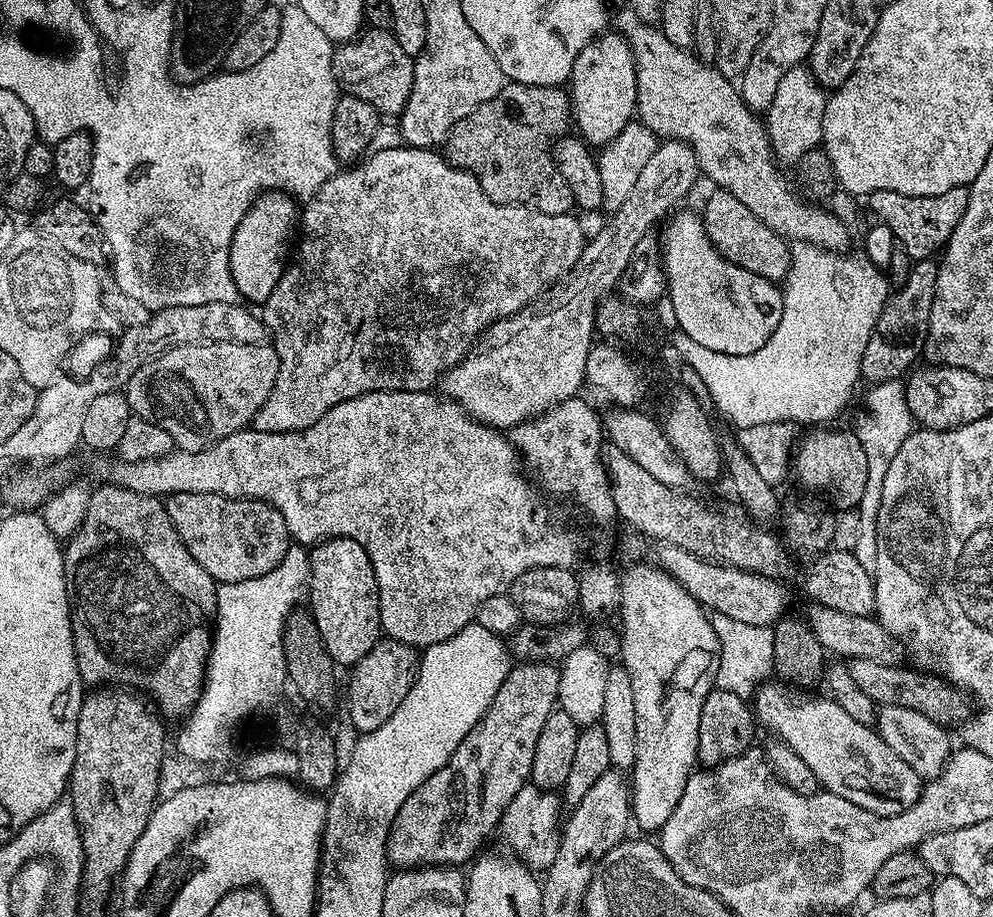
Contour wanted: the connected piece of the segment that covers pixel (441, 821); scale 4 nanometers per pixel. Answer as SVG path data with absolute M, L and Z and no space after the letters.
M520 662L508 671L498 694L494 694L494 702L470 734L462 738L446 766L430 774L402 802L388 835L389 865L400 870L464 866L483 849L484 839L497 831L506 806L531 777L534 746L538 746L538 734L542 734L546 718L557 707L559 681L559 667L552 662Z

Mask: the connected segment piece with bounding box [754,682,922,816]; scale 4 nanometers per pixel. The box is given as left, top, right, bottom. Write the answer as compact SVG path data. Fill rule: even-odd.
M764 682L755 691L754 716L759 727L761 724L762 727L769 728L775 739L790 746L790 750L794 750L794 754L798 754L798 758L810 766L817 785L823 791L838 794L838 798L846 798L846 802L854 802L854 806L862 806L862 810L870 810L879 816L902 814L904 808L918 802L922 777L910 770L910 766L906 766L906 762L902 762L902 758L898 758L898 754L894 754L894 750L882 742L875 727L858 722L858 718L850 718L850 714L846 714L846 710L842 710L842 706L838 706L838 702L831 698L819 700L812 696L809 700L804 700L804 696L803 691L786 683Z

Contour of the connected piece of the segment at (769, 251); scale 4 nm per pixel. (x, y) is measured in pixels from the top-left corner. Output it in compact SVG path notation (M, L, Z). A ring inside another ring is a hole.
M723 190L713 191L713 196L704 204L702 219L704 229L713 246L720 251L721 256L734 262L740 268L750 270L759 276L765 276L767 280L780 282L788 275L788 268L792 265L792 254L789 241L783 236L774 234L770 226L763 224L734 194Z

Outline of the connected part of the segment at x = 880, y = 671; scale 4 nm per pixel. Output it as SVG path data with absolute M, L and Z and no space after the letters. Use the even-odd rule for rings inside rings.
M870 658L853 660L850 667L854 682L858 682L862 694L869 696L877 706L902 706L902 710L918 710L918 714L926 714L926 718L930 718L935 724L945 726L963 725L974 711L974 704L968 693L955 684L949 684L942 676L929 674L915 667L912 669L874 662Z

